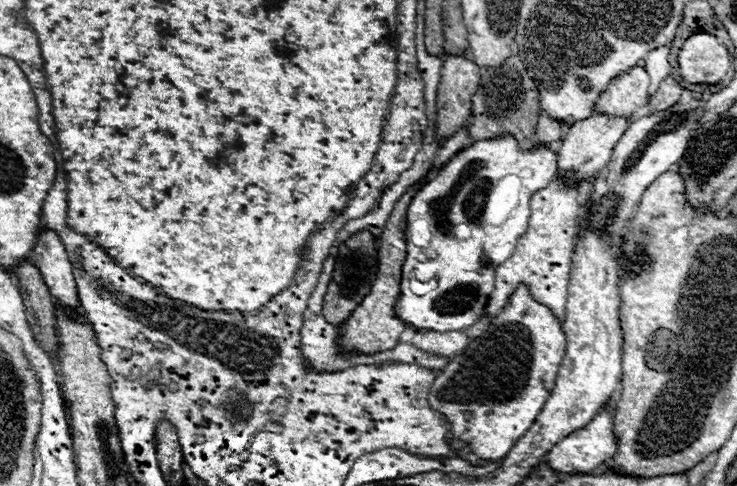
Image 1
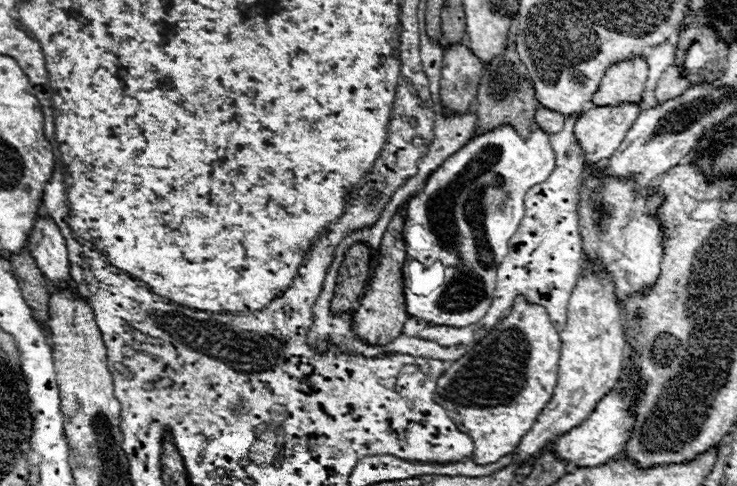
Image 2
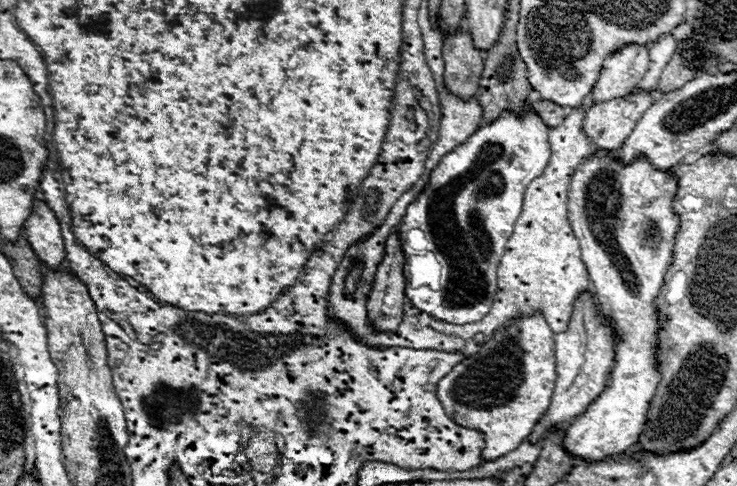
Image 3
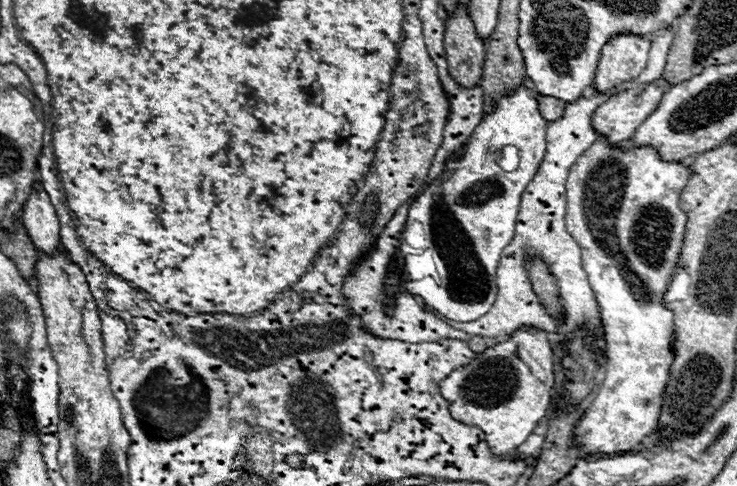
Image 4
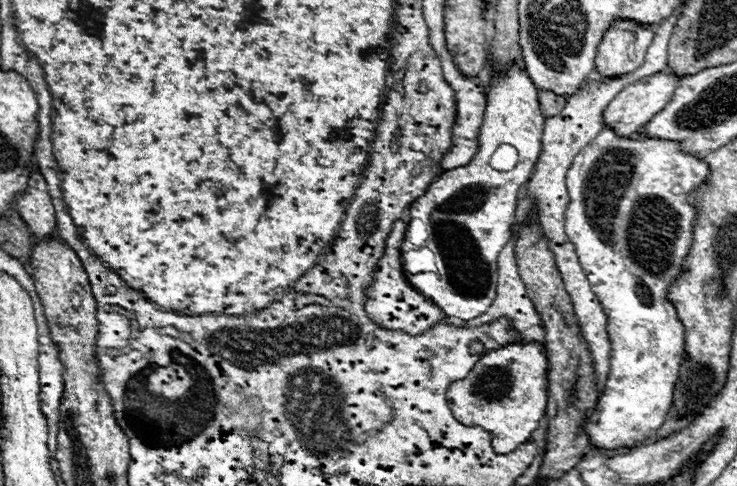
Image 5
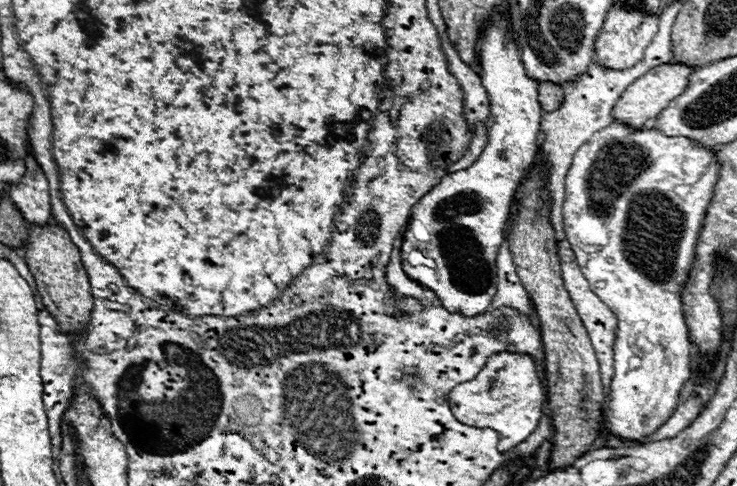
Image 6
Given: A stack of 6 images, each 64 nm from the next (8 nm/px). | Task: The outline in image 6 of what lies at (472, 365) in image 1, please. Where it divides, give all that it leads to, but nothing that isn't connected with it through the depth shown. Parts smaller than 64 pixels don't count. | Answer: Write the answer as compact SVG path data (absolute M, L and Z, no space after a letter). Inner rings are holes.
M498 352L488 358L486 366L476 374L474 380L454 386L448 394L448 400L452 414L462 424L496 430L500 434L498 450L506 452L526 440L538 426L544 404L544 388L532 356Z

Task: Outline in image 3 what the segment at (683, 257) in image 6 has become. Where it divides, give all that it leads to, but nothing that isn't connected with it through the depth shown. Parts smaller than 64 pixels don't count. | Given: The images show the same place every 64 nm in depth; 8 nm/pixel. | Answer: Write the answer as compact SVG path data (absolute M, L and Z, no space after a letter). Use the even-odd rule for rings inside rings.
M592 154L590 158L582 160L582 166L578 166L574 174L574 182L568 194L570 198L568 218L580 242L582 262L588 268L600 308L604 314L610 314L614 318L614 324L620 332L616 366L612 370L608 388L590 404L590 410L586 410L582 418L574 420L564 432L562 446L574 458L582 458L586 462L600 462L606 456L622 454L632 444L636 444L640 432L644 430L648 402L660 382L660 374L654 368L656 350L658 350L658 342L656 342L658 316L652 302L658 296L660 286L664 282L666 266L672 260L674 236L678 232L678 216L672 214L674 194L676 194L676 180L668 176L668 172L664 170L652 170L648 160L638 160L630 166L622 166L606 154Z

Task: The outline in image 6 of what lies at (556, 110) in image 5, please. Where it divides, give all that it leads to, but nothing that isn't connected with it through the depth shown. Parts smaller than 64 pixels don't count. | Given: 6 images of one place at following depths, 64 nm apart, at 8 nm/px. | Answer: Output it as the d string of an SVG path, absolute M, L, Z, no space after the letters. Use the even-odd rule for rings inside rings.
M540 84L538 86L538 100L540 100L542 110L554 112L556 106L560 106L564 100L564 90L558 84Z

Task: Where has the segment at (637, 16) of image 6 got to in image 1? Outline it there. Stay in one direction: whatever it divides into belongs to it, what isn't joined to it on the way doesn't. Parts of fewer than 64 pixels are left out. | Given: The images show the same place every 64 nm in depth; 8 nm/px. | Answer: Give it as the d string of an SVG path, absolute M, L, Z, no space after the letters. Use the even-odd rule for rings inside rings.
M630 68L622 78L610 84L610 90L602 94L598 106L594 108L600 114L614 114L624 118L634 118L636 110L648 102L650 78L644 68Z

